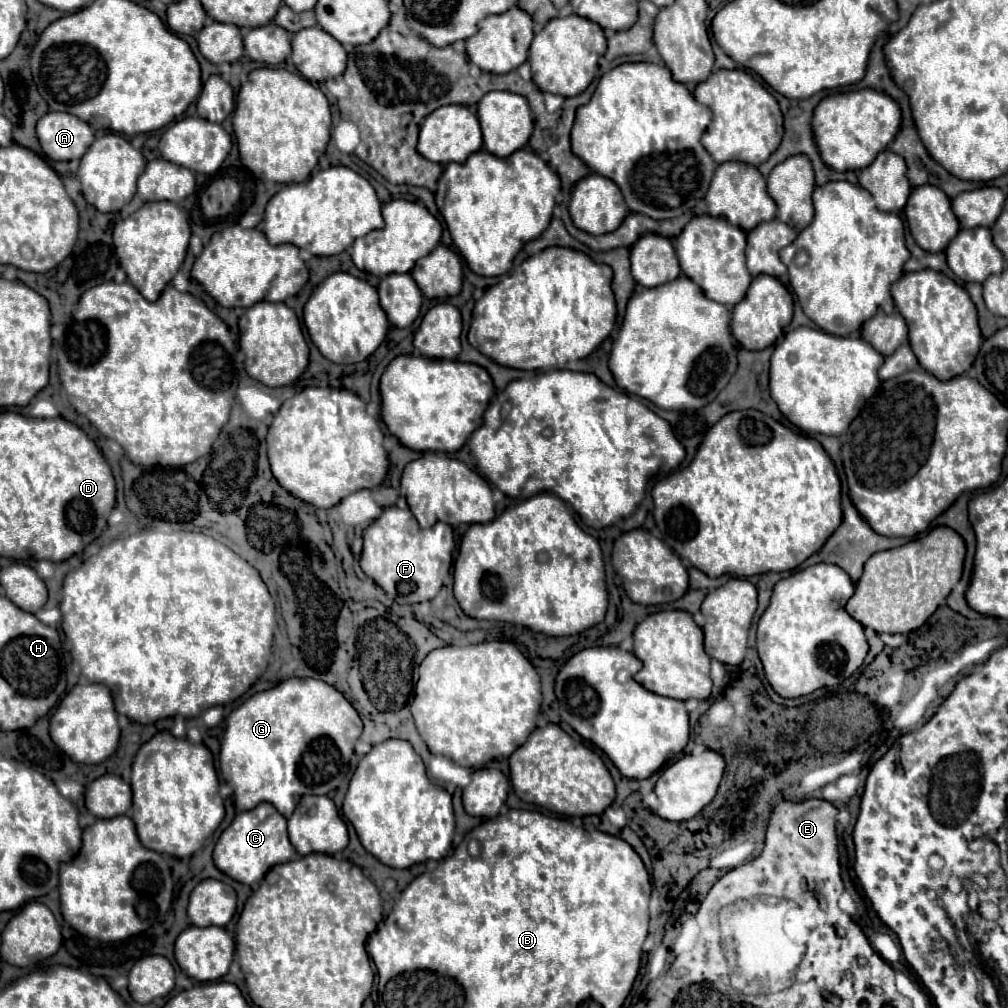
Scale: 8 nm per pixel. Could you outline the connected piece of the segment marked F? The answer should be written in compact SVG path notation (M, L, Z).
M385 507L381 517L375 519L363 535L363 555L361 555L361 569L365 575L369 575L379 587L385 589L389 597L393 597L397 603L423 603L431 601L439 589L443 587L443 579L451 569L453 563L453 551L455 551L455 535L453 529L447 523L437 523L429 529L421 529L417 525L417 519L411 511L403 511L399 507Z

